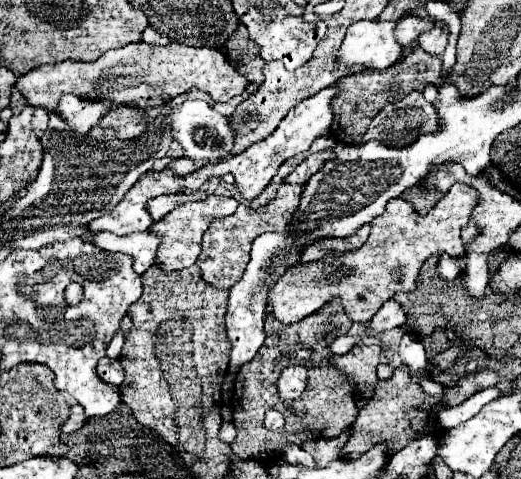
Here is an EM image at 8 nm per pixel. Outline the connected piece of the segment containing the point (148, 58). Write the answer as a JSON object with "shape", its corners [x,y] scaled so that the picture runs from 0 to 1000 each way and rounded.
{"shape":[[[280,88],[250,92],[238,100],[207,104],[184,129],[111,129],[96,138],[73,138],[54,154],[35,159],[31,184],[46,196],[54,217],[107,230],[111,205],[123,192],[142,192],[161,205],[215,209],[215,213],[253,213],[265,209],[265,180],[276,184],[284,205],[334,205],[365,188],[388,188],[407,200],[411,213],[438,213],[441,205],[468,192],[476,180],[472,159],[461,150],[438,117],[411,100],[365,100],[342,88],[319,96],[292,96]]]}

